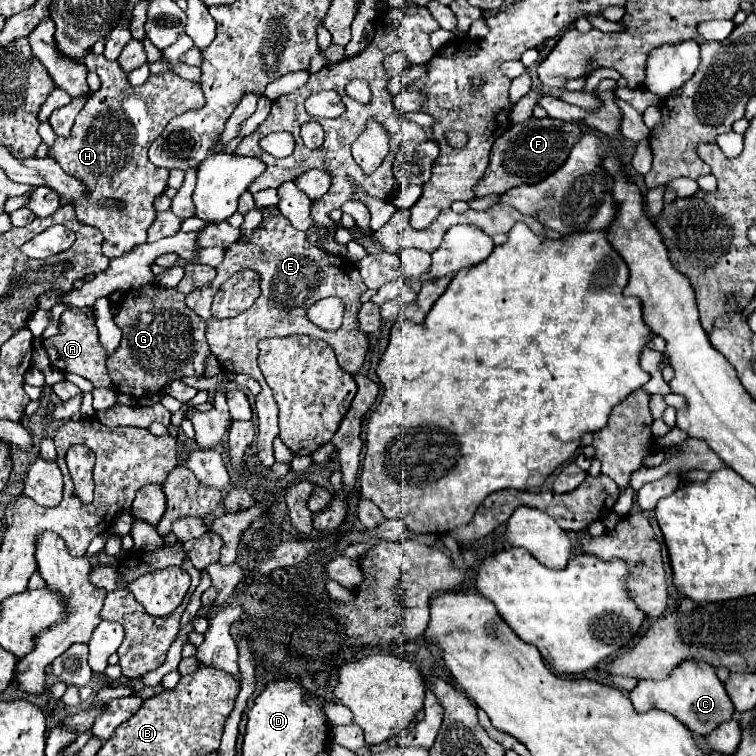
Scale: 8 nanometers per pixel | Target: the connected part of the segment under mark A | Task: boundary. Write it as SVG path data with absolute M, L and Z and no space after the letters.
M70 308L62 314L62 324L60 324L60 332L48 340L44 340L44 348L48 352L50 364L60 370L60 372L72 372L72 374L80 374L82 378L90 380L96 388L102 386L112 386L112 380L108 376L106 370L106 358L104 358L104 350L100 350L100 342L98 342L98 330L94 324L94 312L92 308L88 310L80 310L80 308Z

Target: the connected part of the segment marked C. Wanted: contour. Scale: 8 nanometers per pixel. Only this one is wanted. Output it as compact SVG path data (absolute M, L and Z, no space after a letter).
M684 662L670 674L670 678L660 682L640 680L638 686L630 692L630 700L636 712L642 714L652 708L664 710L700 736L710 734L720 722L730 720L734 716L734 706L724 690L724 684L718 680L714 668L706 662Z

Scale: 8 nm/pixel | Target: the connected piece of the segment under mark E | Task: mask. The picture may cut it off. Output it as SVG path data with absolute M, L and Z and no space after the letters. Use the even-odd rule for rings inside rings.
M274 208L274 216L266 216L266 214L270 214L268 210L262 210L262 214L264 214L264 220L254 230L252 242L246 242L244 246L240 246L238 242L230 244L226 248L224 262L216 268L218 278L214 282L210 282L208 286L190 292L186 296L186 304L200 318L204 318L208 322L206 338L208 338L210 350L218 358L222 370L230 372L230 374L248 374L262 386L262 392L256 396L258 458L260 458L264 468L270 468L274 464L272 442L278 436L278 404L276 404L274 394L268 388L268 384L266 384L258 366L258 342L262 338L286 338L286 336L302 336L302 334L316 336L316 338L322 338L328 346L332 346L332 350L336 352L338 364L348 374L358 374L358 370L364 364L366 352L368 352L368 336L358 328L358 312L360 312L360 306L362 306L360 296L368 288L364 286L358 268L352 262L348 262L348 258L342 260L340 256L326 254L324 250L306 242L306 234L296 230L294 226L290 226L290 222L278 212L278 208ZM262 248L264 248L266 254L260 260L260 258L256 258L256 254ZM240 270L256 270L260 274L262 294L258 296L258 300L248 310L244 310L236 318L212 320L210 306L212 306L214 294L220 290L220 286L232 274L236 274ZM330 296L338 296L346 306L344 324L336 332L326 332L326 330L318 328L314 322L308 320L308 314L306 314L306 310L314 302L318 302L322 298L330 298Z

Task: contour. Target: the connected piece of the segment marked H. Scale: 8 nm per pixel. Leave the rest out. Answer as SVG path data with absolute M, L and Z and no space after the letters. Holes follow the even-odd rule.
M88 54L84 64L100 76L102 88L92 94L78 112L70 138L56 138L50 156L66 174L80 178L94 194L92 202L66 202L66 198L62 198L62 204L74 204L78 220L104 234L104 254L118 258L146 242L146 230L156 220L154 200L168 188L170 170L156 168L148 160L150 144L172 118L204 104L204 92L198 82L184 80L176 74L150 76L142 86L132 86L120 64L116 60L108 62L102 54ZM102 198L116 198L124 208L116 212L106 210L100 206Z

